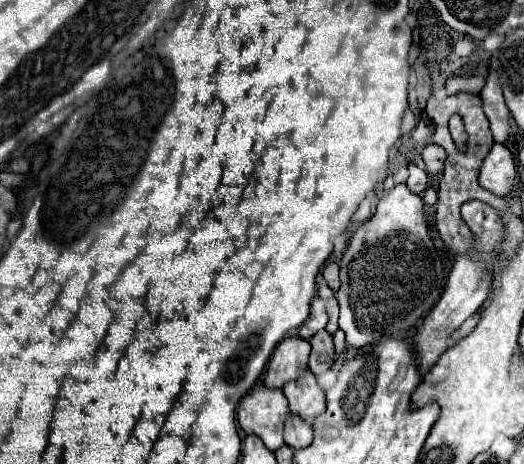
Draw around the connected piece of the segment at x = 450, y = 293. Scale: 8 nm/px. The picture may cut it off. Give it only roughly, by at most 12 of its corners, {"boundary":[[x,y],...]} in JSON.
{"boundary":[[466,201],[462,219],[476,235],[456,259],[440,301],[416,329],[422,375],[486,301],[500,215]]}

